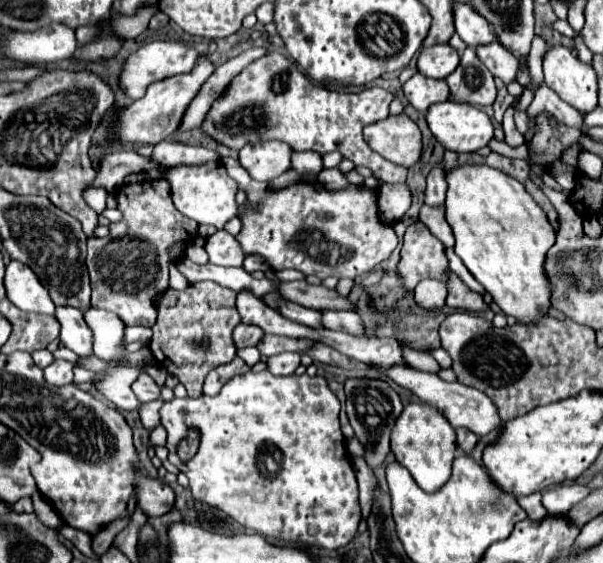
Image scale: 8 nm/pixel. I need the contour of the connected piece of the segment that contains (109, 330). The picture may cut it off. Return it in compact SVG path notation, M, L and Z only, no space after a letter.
M88 309L84 313L84 319L94 333L94 355L96 357L110 361L126 353L126 349L122 347L124 323L118 319L118 315L104 311L104 309Z

